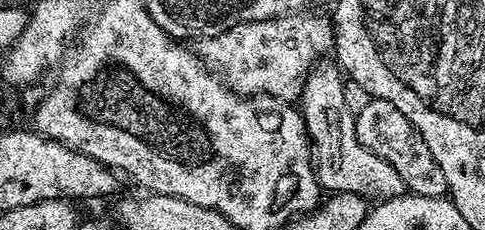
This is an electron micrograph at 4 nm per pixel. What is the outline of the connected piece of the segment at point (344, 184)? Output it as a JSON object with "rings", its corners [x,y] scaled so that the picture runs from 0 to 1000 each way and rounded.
{"rings":[[[666,265],[643,291],[625,361],[621,496],[633,548],[635,609],[645,626],[645,722],[658,765],[660,817],[674,839],[709,830],[744,848],[765,874],[808,865],[833,843],[827,752],[819,752],[802,700],[786,700],[777,665],[761,665],[761,648],[736,613],[732,504],[720,457],[711,457],[709,357],[701,296],[691,283],[680,291],[674,265]]]}

